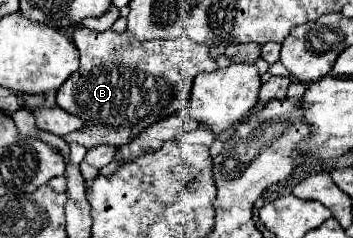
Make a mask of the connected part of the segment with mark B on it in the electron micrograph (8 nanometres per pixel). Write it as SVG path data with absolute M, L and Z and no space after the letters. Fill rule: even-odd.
M77 28L73 32L73 42L79 50L79 70L67 78L67 82L57 92L57 104L83 120L83 128L65 138L67 144L81 144L85 148L93 146L123 146L133 142L147 126L183 110L189 102L193 78L199 72L213 72L217 68L215 60L209 56L209 48L191 42L189 38L177 40L149 40L131 42L127 32L117 34L113 30L93 32L89 28Z

